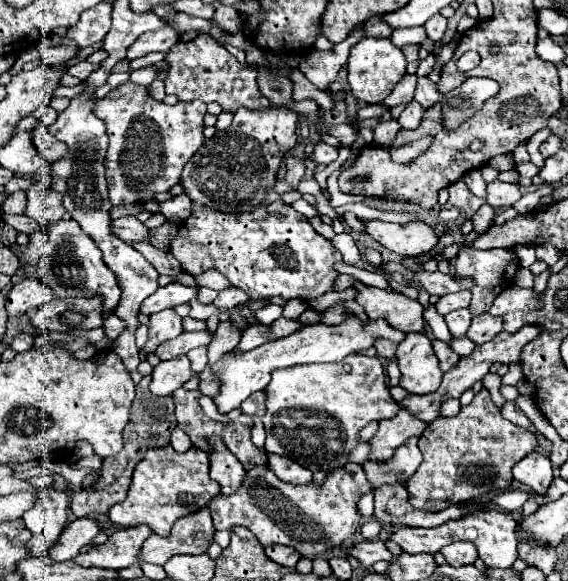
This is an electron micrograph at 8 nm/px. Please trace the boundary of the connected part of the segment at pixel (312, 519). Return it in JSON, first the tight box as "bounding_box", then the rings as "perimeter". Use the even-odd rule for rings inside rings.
{"bounding_box":[208,464,372,558],"perimeter":[[[344,464],[340,470],[326,474],[322,484],[310,482],[306,486],[282,482],[268,466],[254,466],[252,470],[246,470],[244,484],[240,490],[236,490],[236,494],[216,496],[208,504],[208,510],[216,530],[244,526],[258,538],[262,546],[282,544],[294,548],[306,558],[316,558],[344,544],[356,534],[362,520],[358,512],[358,500],[370,490],[372,486],[368,486],[368,478],[360,464]],[[264,502],[280,502],[280,508],[270,514],[264,510]]]}

